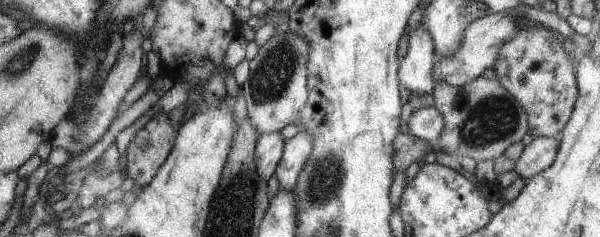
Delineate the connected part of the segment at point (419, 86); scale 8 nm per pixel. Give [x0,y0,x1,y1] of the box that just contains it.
[399,23,438,93]

